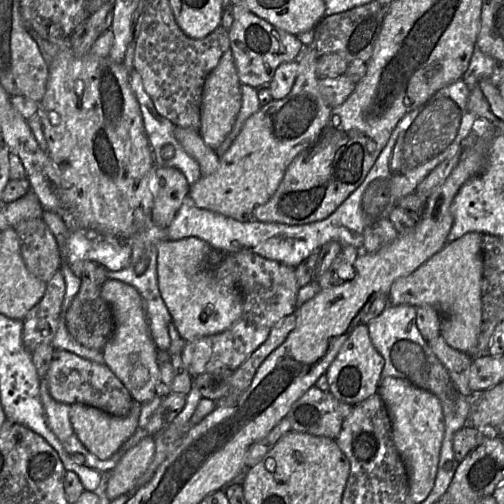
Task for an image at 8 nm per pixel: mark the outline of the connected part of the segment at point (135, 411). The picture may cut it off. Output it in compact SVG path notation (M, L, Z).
M134 401L131 411L126 416L118 417L85 404L75 403L70 405L70 421L77 437L87 450L105 460L114 455L139 428L141 405Z

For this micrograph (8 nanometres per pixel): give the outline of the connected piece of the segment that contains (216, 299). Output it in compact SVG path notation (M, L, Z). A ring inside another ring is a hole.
M189 237L180 240L165 240L157 247L157 279L161 297L172 317L180 336L186 341L219 334L235 323L242 314L242 295L232 281L231 276L217 276L214 273L216 265L225 254L217 253L207 242Z

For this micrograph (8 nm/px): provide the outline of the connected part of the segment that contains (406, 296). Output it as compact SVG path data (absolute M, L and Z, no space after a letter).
M468 232L460 238L447 242L439 251L433 254L427 261L420 265L415 271L407 276L402 276L396 279L388 292L388 301L392 305L410 304L414 306L430 305L434 307L439 313L442 314L440 317L440 334L443 336L445 341L453 348L465 352L471 356L476 355L476 346L478 342L478 335L480 332L482 322L482 300L481 300L481 278L483 272L483 255L482 255L482 233L480 232Z

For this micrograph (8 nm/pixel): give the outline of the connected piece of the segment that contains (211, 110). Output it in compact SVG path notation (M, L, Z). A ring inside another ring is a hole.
M231 49L221 57L218 65L207 76L202 94L200 135L211 149L217 149L230 133L242 103L241 82Z

